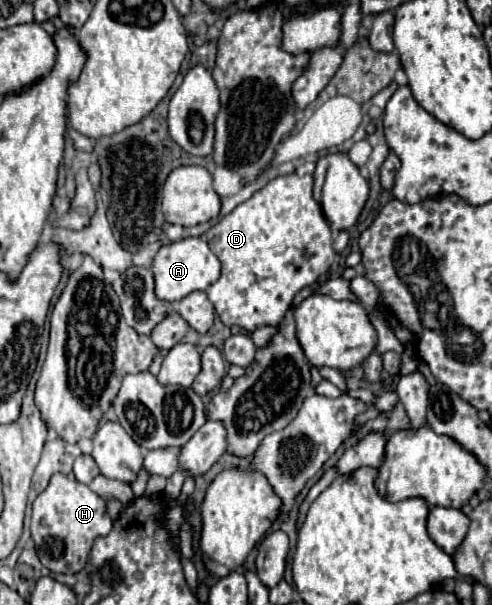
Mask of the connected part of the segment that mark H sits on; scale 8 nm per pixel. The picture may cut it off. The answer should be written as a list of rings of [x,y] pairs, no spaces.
[[[54,474],[48,488],[34,500],[30,528],[40,562],[52,572],[76,574],[86,566],[94,538],[106,536],[112,530],[112,518],[106,512],[106,500],[86,484],[66,474]]]

